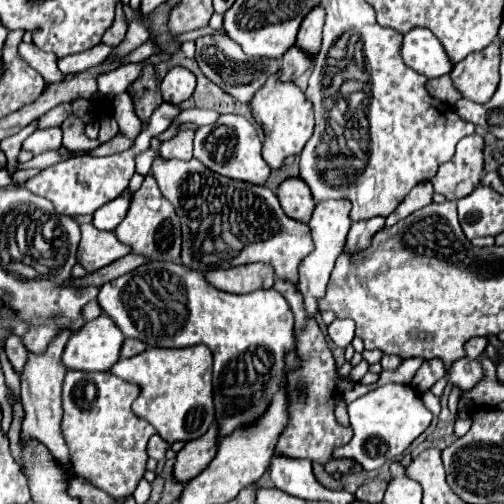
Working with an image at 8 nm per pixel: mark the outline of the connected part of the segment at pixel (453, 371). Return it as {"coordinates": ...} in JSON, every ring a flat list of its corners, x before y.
{"coordinates":[[461,358,461,360,453,362,449,372,447,372,447,380,455,382,455,386,459,386,461,390,473,388,479,382,481,376,483,376,481,362,479,360,469,360,469,358]]}

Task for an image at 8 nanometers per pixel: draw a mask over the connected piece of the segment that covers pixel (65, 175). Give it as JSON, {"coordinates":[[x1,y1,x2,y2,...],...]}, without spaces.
{"coordinates":[[161,102,155,112,151,114,151,124,141,130,141,134,135,138,135,144,119,154,113,156,105,156,105,158,93,158,93,156,73,156,69,160,63,160,59,164,53,164,45,170,41,170,37,176,33,176,31,180,25,182,27,190,31,190,37,196,47,198,49,202,53,202,55,212,59,214,67,214,67,216,79,216,79,214,93,214,97,208,101,208,103,204,107,204,109,200,117,198,127,186,131,176,135,174,135,156,145,152,149,148,149,140,151,136,157,136,161,132,165,132,171,124,171,120,181,112,181,108,169,104,169,102]]}

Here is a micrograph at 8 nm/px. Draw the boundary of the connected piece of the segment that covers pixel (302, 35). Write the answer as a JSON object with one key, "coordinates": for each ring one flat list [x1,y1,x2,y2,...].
{"coordinates":[[315,6,301,22,299,34,297,34,297,44,309,54,317,54,321,48,321,30,325,22,325,10,323,6]]}

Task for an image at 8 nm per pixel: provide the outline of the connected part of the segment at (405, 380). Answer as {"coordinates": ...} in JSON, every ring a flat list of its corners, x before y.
{"coordinates":[[419,357,403,360,403,364,401,364,395,372,381,372,381,376,379,376,379,380,377,380,375,384,365,386,365,392,373,390,373,388,379,388,379,386,385,386,385,384,391,384,391,382,397,382,397,384,410,384,417,368,421,366,423,361,424,360]]}

